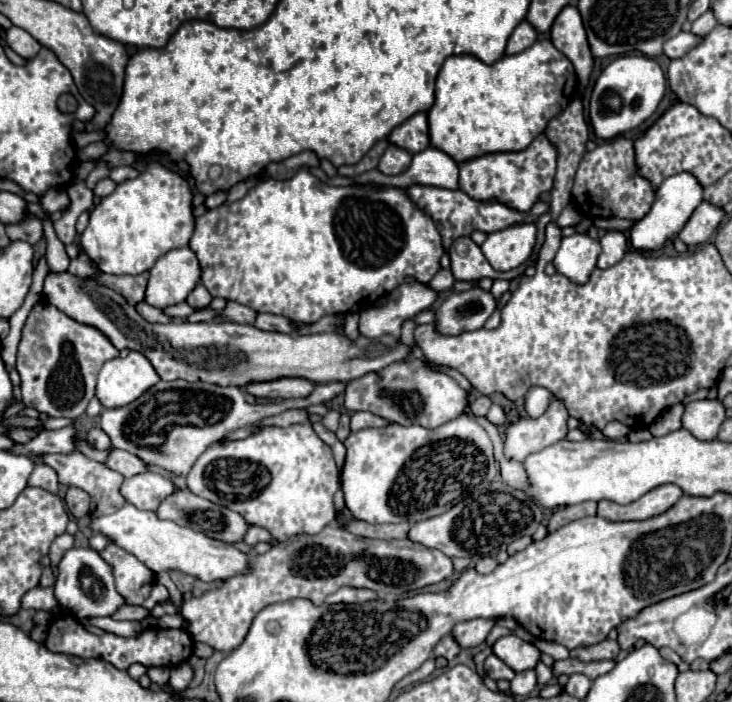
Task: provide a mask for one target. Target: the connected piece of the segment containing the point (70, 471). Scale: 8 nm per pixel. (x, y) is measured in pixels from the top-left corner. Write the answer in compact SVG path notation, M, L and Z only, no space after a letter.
M73 451L73 453L49 453L49 455L41 457L41 463L49 465L51 469L57 471L61 485L79 487L79 489L87 491L89 497L93 497L91 499L91 517L93 519L109 515L113 511L119 511L127 503L119 493L119 485L123 483L123 475L117 475L117 471L109 471L103 463L97 463L89 457L85 457L83 453L77 453L77 451Z

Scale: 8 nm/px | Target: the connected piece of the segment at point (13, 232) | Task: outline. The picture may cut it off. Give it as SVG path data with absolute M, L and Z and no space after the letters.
M35 217L23 219L19 223L9 223L9 225L5 225L5 229L7 229L7 235L11 237L11 241L27 241L27 243L35 245L43 237L41 221Z

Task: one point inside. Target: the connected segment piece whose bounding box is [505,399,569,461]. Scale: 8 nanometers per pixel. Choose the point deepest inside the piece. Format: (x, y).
(523, 436)

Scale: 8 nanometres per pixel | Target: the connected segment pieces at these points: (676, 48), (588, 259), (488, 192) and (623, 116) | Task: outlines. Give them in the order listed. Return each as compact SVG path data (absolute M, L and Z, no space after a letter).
M681 31L679 35L675 35L673 39L669 39L663 47L663 53L669 57L669 59L681 59L685 57L691 49L699 47L703 41L701 35L695 35L691 31Z
M573 233L569 237L563 237L553 265L573 283L585 283L595 269L599 253L601 245L597 239L583 233Z
M545 133L537 135L533 143L517 153L489 153L471 159L459 167L459 187L475 201L497 201L519 213L529 211L553 187L557 171L557 147Z
M631 53L613 59L599 75L591 99L589 99L589 121L593 133L607 141L621 133L633 131L643 125L659 107L667 91L667 79L655 59Z

